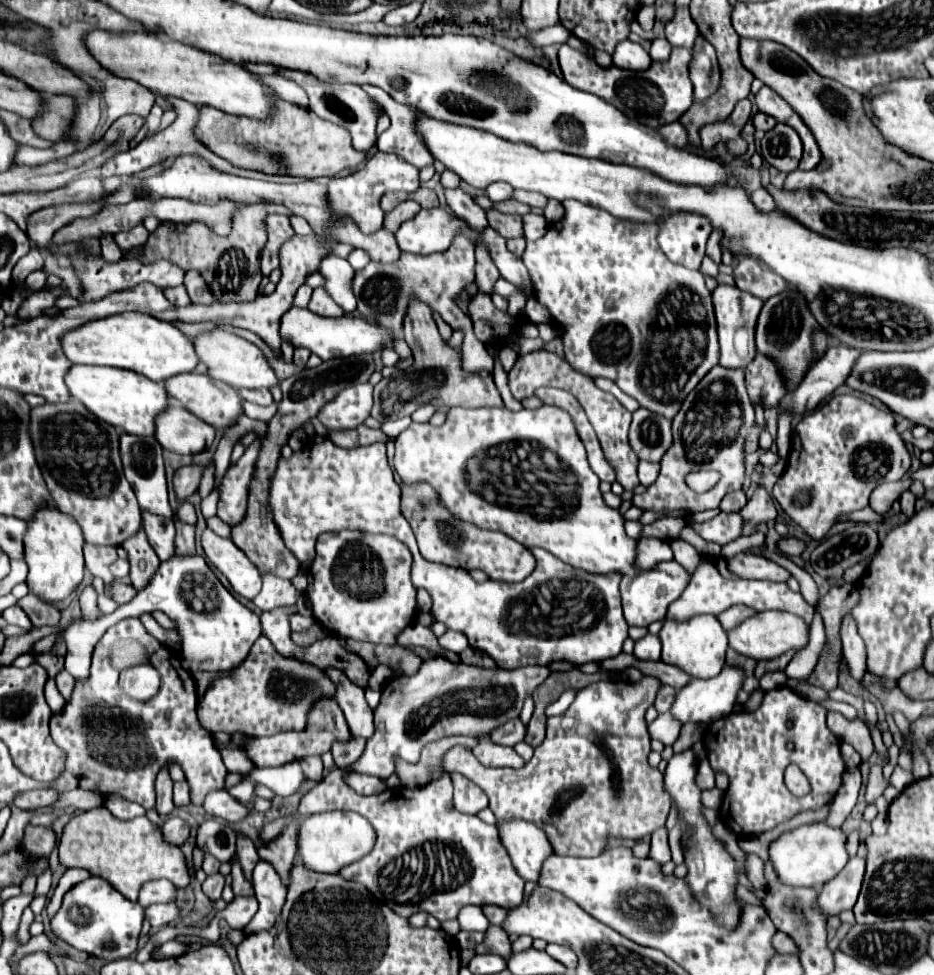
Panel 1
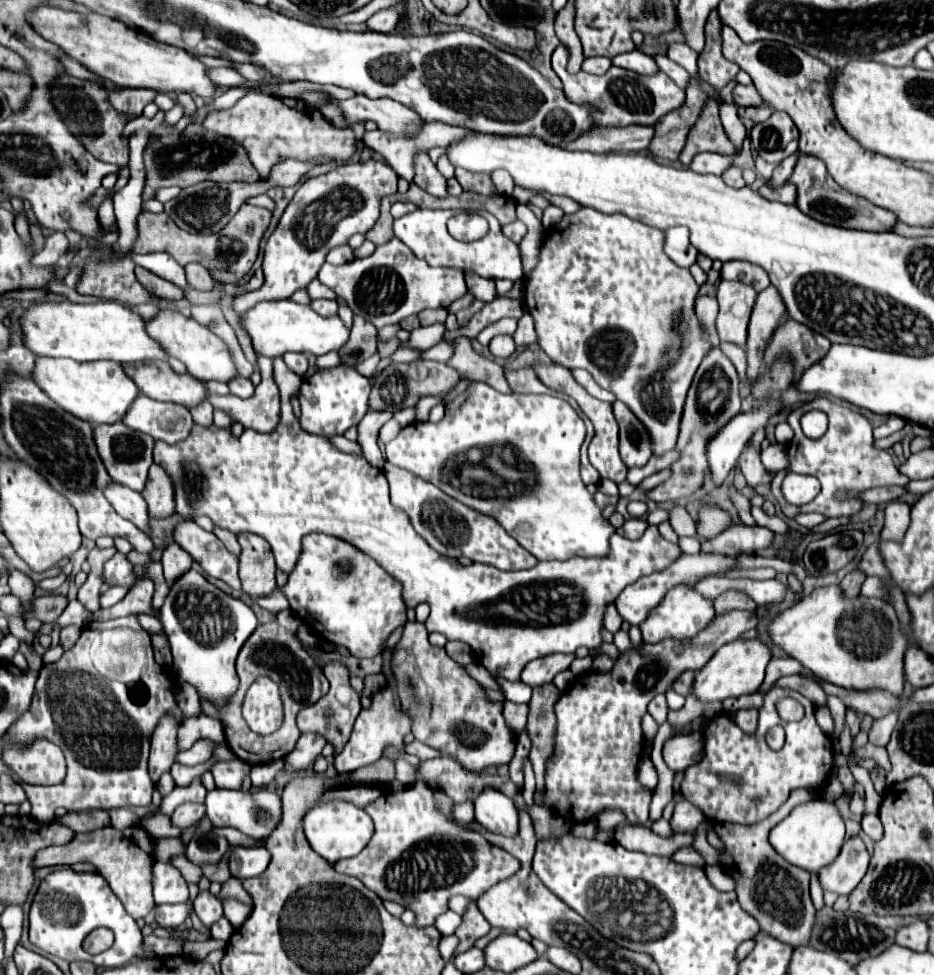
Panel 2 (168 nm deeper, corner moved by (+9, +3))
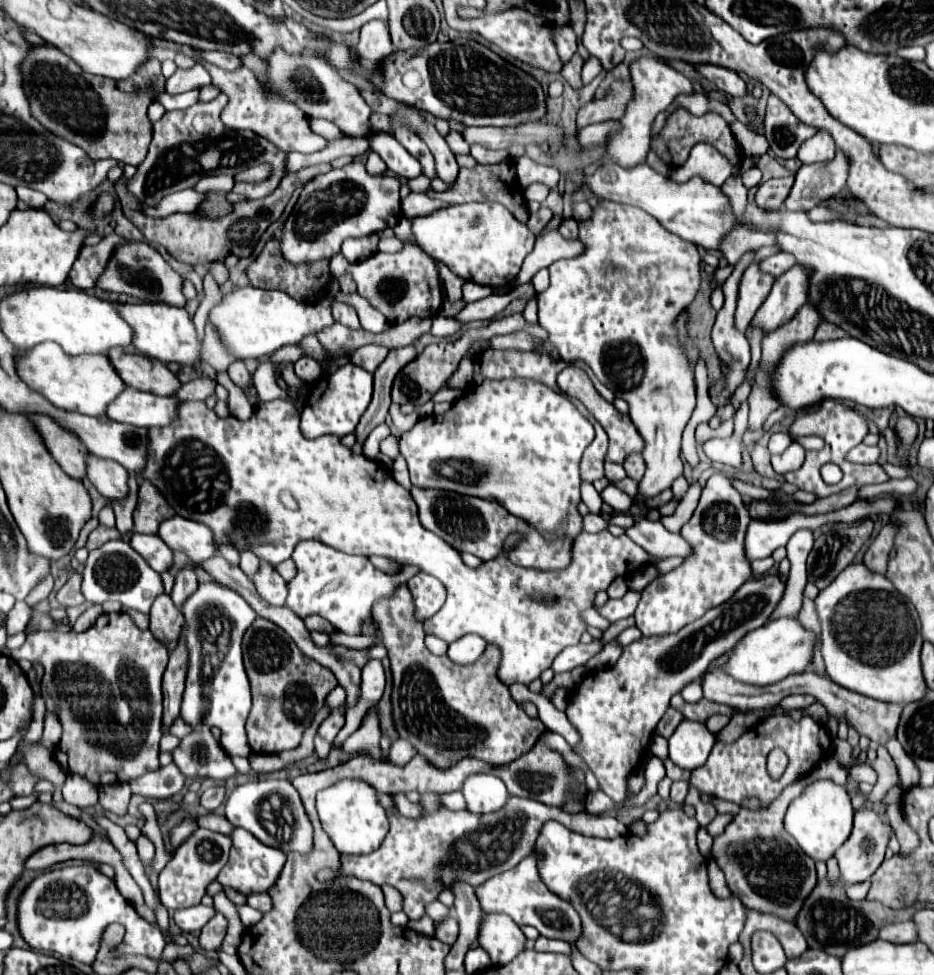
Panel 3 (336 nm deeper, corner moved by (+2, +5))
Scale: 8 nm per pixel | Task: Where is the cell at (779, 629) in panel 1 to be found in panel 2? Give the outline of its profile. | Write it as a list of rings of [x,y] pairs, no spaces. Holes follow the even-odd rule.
[[[836,585],[820,587],[812,595],[808,595],[804,601],[774,615],[766,629],[772,645],[780,647],[788,657],[800,661],[804,667],[814,671],[824,681],[830,681],[834,685],[842,685],[848,689],[880,687],[894,695],[902,693],[902,687],[904,687],[902,655],[906,651],[906,639],[900,633],[894,607],[886,607],[882,599],[866,599],[866,597],[842,599],[840,589]]]

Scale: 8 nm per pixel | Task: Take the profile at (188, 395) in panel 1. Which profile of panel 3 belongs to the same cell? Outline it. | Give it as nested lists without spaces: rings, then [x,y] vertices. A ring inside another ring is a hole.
[[[113,347],[107,353],[109,361],[117,375],[125,381],[125,385],[135,387],[139,391],[147,391],[153,395],[173,395],[181,383],[179,379],[165,367],[165,363],[145,357],[141,353],[131,353],[121,347]]]

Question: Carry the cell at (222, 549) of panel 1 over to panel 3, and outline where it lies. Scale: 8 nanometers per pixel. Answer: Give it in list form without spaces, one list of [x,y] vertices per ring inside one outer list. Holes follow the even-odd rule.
[[[173,515],[165,521],[161,521],[159,537],[173,551],[185,553],[195,563],[201,563],[217,553],[217,549],[213,545],[213,537],[209,533],[209,527],[205,527],[197,521],[179,517],[179,515]]]

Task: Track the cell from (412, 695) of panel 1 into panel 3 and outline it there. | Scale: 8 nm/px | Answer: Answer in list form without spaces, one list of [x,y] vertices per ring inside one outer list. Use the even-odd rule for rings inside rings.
[[[593,639],[593,643],[589,645],[573,645],[573,647],[565,647],[557,659],[553,661],[551,669],[555,673],[561,673],[561,671],[571,671],[573,667],[579,667],[579,665],[585,665],[593,655],[597,655],[599,651],[603,649],[603,641],[601,639]]]

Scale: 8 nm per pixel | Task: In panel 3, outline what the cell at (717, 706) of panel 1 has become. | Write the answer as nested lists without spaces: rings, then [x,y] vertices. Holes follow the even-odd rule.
[[[775,619],[769,625],[747,633],[731,651],[729,663],[723,667],[725,673],[733,675],[737,681],[751,685],[773,685],[783,681],[793,673],[803,673],[811,665],[811,655],[817,635],[807,631],[797,619]]]

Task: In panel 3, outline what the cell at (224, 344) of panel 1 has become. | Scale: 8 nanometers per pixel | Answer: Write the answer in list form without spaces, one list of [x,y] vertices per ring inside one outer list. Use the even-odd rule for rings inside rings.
[[[113,303],[117,313],[133,329],[133,347],[149,357],[155,357],[163,363],[195,363],[201,359],[201,343],[197,341],[195,325],[189,313],[183,307],[173,307],[167,303]]]

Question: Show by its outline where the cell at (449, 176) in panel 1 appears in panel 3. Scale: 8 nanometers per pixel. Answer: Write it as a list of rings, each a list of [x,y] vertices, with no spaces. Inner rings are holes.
[[[451,129],[445,139],[449,141],[449,147],[453,149],[453,153],[469,153],[469,143],[465,141],[465,137],[459,131]]]

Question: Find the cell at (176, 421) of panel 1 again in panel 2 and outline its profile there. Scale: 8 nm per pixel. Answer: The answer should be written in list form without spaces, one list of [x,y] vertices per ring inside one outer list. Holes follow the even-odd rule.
[[[140,395],[134,401],[134,407],[130,407],[130,411],[126,413],[124,423],[128,427],[134,427],[134,431],[142,431],[156,441],[170,445],[184,441],[194,425],[192,415],[186,407],[154,401],[146,395]]]

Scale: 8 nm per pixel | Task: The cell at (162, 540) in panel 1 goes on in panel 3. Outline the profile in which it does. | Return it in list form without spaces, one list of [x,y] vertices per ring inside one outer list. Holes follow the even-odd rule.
[[[89,453],[87,459],[87,481],[109,499],[123,499],[129,495],[127,487],[127,471],[117,465],[117,461],[109,461]]]

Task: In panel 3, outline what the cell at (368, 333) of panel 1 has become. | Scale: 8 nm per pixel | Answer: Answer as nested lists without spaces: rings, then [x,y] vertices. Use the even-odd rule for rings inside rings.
[[[247,285],[229,291],[221,303],[209,311],[209,321],[231,355],[239,359],[263,359],[283,345],[295,345],[301,337],[315,335],[317,331],[333,325],[331,301],[331,297],[325,297],[315,305],[303,305],[283,291],[267,291]]]

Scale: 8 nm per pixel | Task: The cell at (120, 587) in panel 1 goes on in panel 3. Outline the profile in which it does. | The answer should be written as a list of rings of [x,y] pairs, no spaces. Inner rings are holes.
[[[97,525],[97,529],[91,531],[89,539],[87,539],[87,549],[95,549],[97,545],[103,545],[105,541],[111,541],[111,539],[119,539],[119,531],[115,527],[105,527],[105,525]]]

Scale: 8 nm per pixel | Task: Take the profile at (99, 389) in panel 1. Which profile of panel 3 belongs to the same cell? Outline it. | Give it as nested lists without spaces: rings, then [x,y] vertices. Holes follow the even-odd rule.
[[[45,341],[17,355],[15,369],[29,389],[41,393],[55,407],[91,417],[103,417],[105,405],[109,405],[109,401],[113,401],[113,397],[117,397],[117,393],[121,393],[125,387],[105,355],[67,355],[63,349],[59,349],[59,345],[53,345],[53,341]]]

